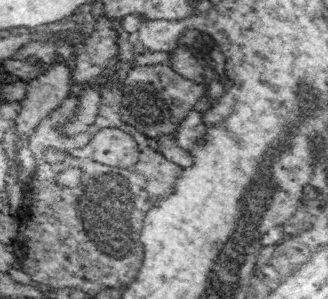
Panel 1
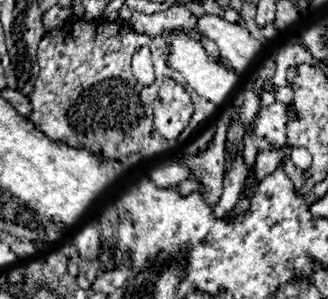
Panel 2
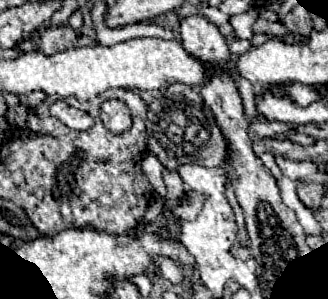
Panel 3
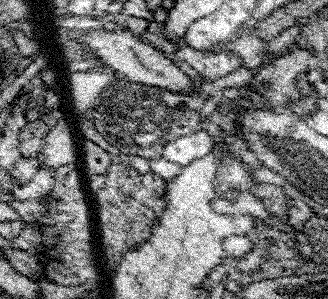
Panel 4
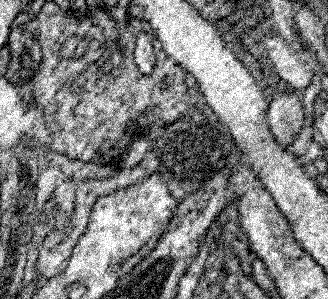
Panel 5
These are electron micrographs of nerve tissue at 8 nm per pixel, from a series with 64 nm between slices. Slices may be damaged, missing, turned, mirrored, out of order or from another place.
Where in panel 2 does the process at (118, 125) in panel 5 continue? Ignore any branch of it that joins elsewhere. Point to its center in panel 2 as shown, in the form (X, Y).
(83, 92)

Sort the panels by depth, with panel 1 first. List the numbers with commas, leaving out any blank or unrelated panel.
1, 2, 4, 3, 5

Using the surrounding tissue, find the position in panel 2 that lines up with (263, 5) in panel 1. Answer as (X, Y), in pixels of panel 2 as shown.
(300, 236)

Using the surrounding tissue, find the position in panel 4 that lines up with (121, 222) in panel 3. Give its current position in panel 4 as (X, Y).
(152, 237)

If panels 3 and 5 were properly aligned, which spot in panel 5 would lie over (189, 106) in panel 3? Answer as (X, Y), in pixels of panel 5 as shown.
(214, 148)

